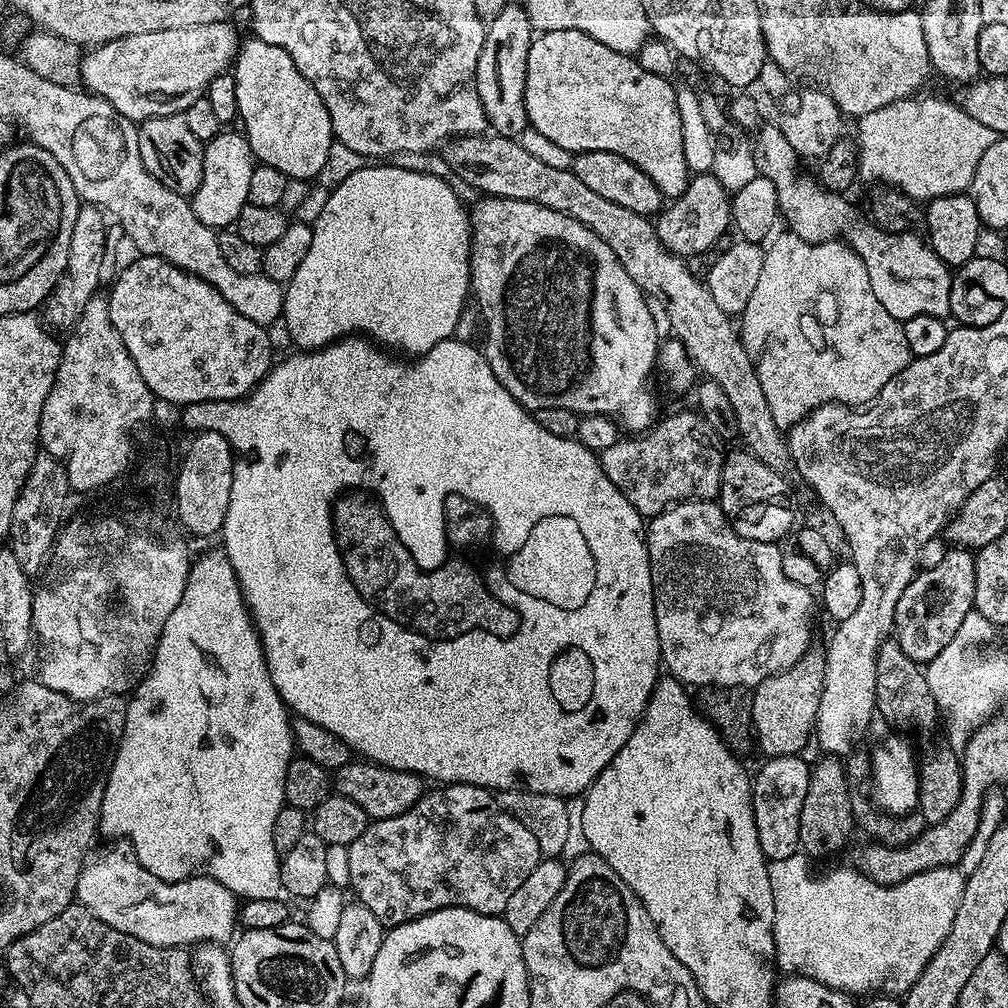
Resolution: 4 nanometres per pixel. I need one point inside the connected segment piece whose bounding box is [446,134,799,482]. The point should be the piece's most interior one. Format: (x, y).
(498, 166)

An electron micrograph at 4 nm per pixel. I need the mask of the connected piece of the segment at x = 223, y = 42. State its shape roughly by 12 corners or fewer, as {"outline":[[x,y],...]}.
{"outline":[[229,21],[112,39],[81,81],[136,124],[237,59]]}

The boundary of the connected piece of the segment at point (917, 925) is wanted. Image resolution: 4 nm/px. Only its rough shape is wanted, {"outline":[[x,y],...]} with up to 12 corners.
{"outline":[[771,861],[775,967],[909,992],[964,873],[879,884]]}

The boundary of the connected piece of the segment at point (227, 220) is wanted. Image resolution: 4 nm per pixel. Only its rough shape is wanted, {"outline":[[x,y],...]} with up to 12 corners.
{"outline":[[245,135],[204,144],[190,197],[198,222],[235,225],[249,204],[254,157]]}

